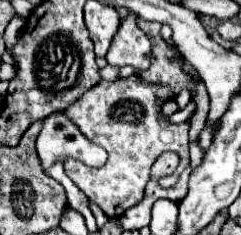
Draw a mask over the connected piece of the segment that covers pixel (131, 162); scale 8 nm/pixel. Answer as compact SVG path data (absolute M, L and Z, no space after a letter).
M129 76L129 78L113 80L113 82L99 80L79 100L75 100L67 110L63 110L65 116L81 132L87 132L87 138L91 142L105 148L109 154L107 162L101 168L89 168L83 164L66 164L66 161L64 163L65 174L109 218L121 216L127 208L143 200L145 184L149 180L149 168L161 152L173 150L181 156L181 164L177 166L177 170L169 178L159 180L163 188L175 186L179 180L179 174L189 166L189 138L187 138L189 122L187 124L167 124L161 120L159 104L167 98L173 98L169 88L159 88L157 84L143 82L137 76Z

